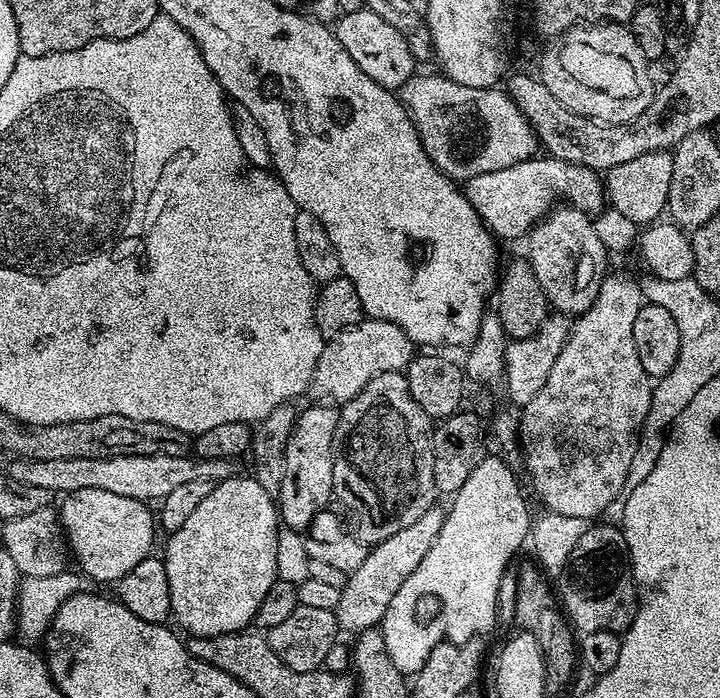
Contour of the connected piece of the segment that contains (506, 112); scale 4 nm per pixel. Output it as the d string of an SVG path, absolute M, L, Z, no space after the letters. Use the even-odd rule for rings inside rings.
M417 74L404 83L398 95L404 107L408 109L408 116L414 122L430 162L434 162L434 166L438 166L438 170L445 172L451 180L463 182L478 174L506 170L510 166L531 160L537 155L536 132L522 114L522 110L518 110L518 106L512 101L507 91L499 87L471 88L462 86L443 74L437 74L437 76ZM454 110L462 110L464 114L470 116L479 111L481 117L479 121L485 120L486 123L486 138L481 145L468 142L455 148L454 142L447 140L450 120L442 114Z

